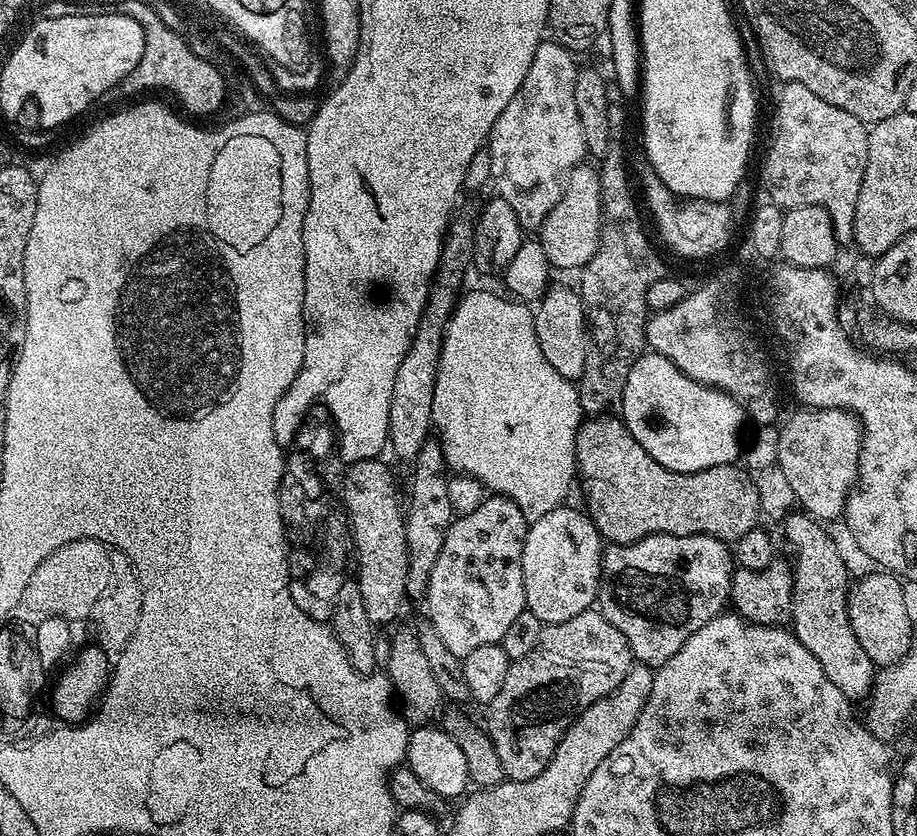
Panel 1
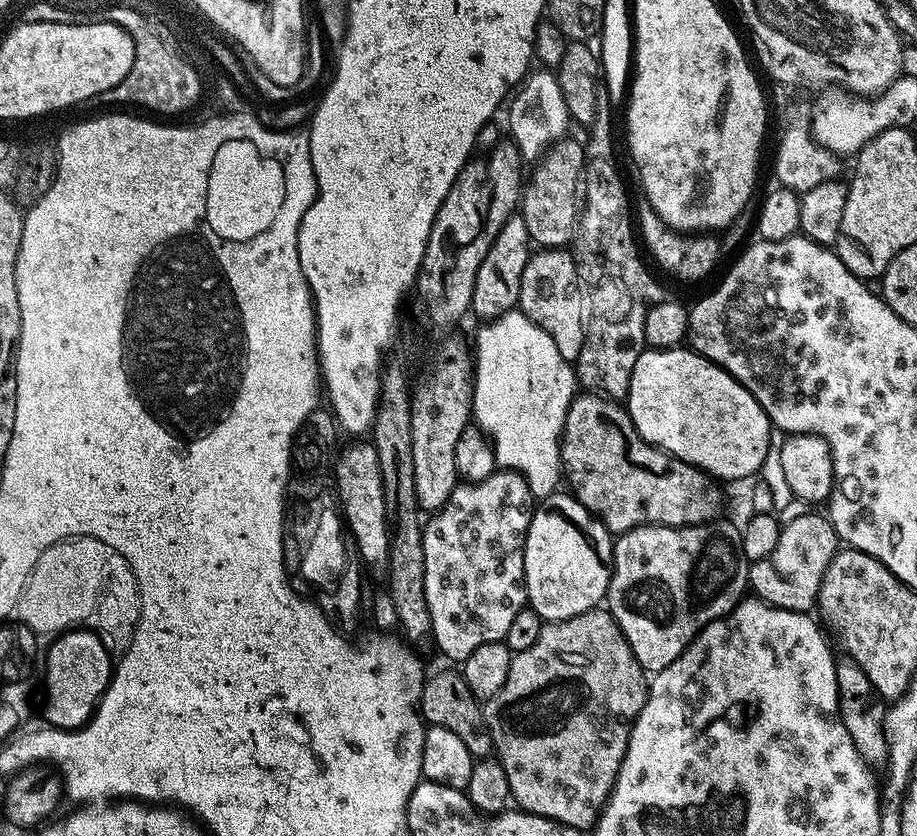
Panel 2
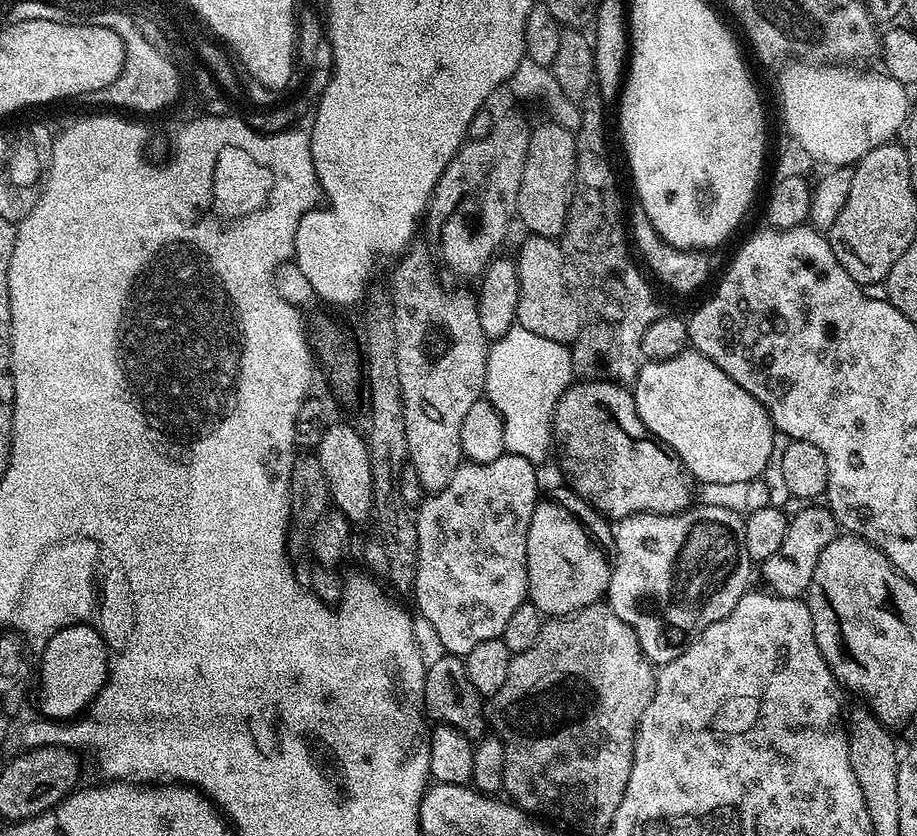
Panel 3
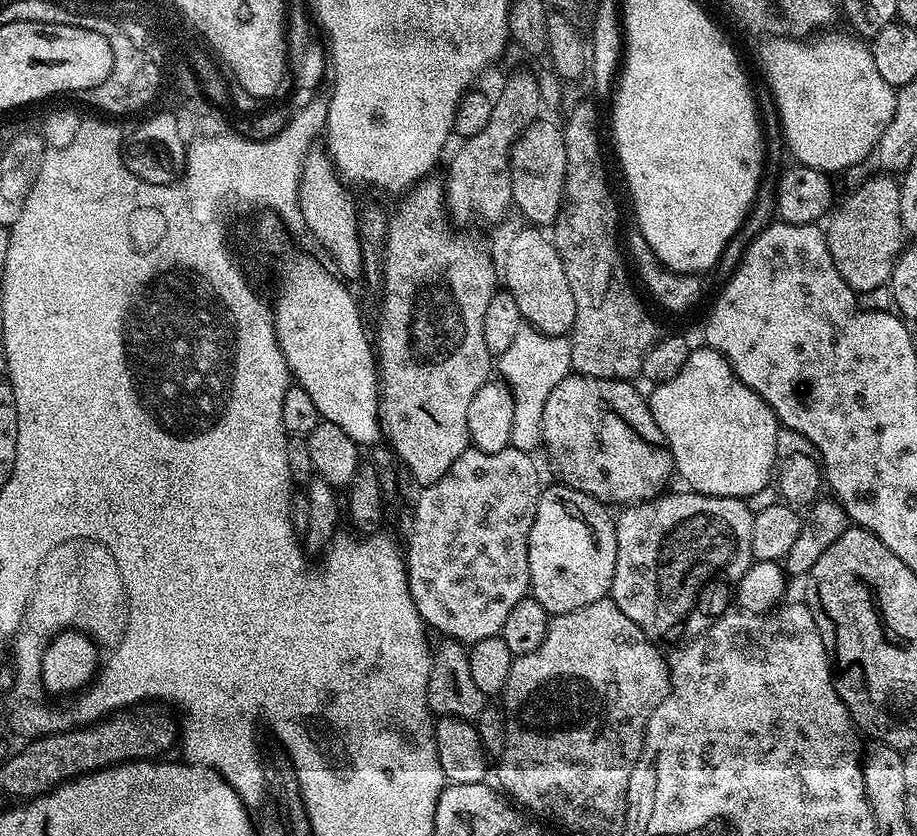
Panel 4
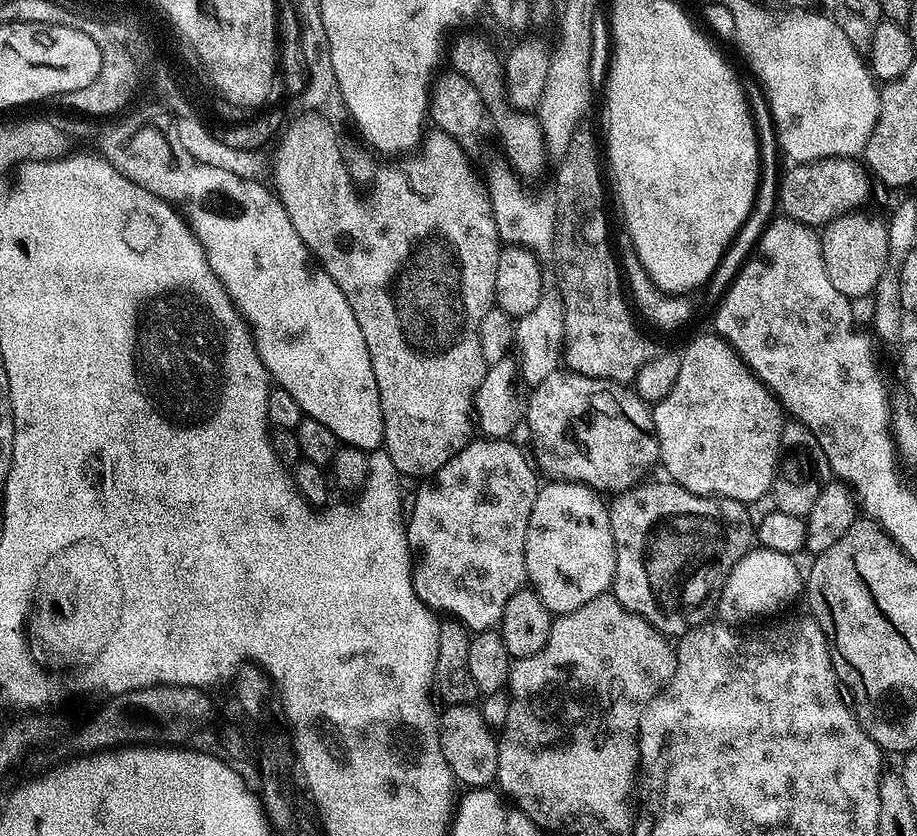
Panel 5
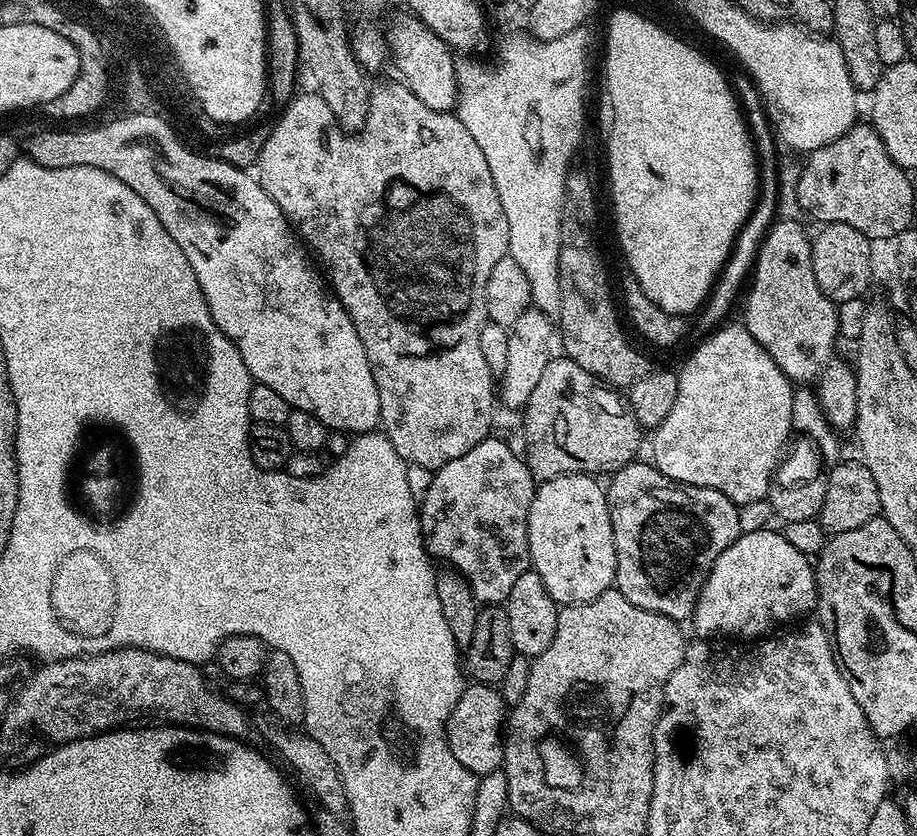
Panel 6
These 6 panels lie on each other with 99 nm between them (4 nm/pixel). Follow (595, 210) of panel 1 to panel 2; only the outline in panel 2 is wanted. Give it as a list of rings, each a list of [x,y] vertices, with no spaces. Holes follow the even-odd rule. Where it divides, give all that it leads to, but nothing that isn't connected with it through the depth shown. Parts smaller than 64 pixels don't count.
[[[567,138],[559,140],[535,165],[532,177],[527,177],[522,188],[518,212],[524,217],[526,230],[533,245],[541,249],[564,248],[571,245],[578,227],[578,217],[582,211],[578,193],[582,188],[584,175],[584,149],[577,142]]]

